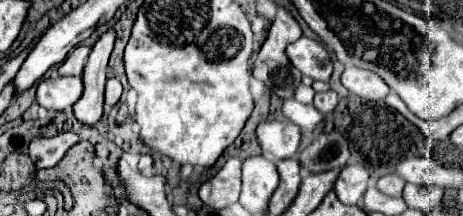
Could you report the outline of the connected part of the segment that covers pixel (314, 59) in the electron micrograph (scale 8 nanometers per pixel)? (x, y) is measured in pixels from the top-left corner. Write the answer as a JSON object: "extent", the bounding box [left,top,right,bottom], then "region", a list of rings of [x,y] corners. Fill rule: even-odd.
{"extent":[287,36,333,82],"region":[[[301,36],[297,42],[287,46],[287,56],[291,64],[303,72],[303,76],[309,76],[313,80],[327,82],[333,72],[331,56],[325,50],[325,46],[313,38]]]}

